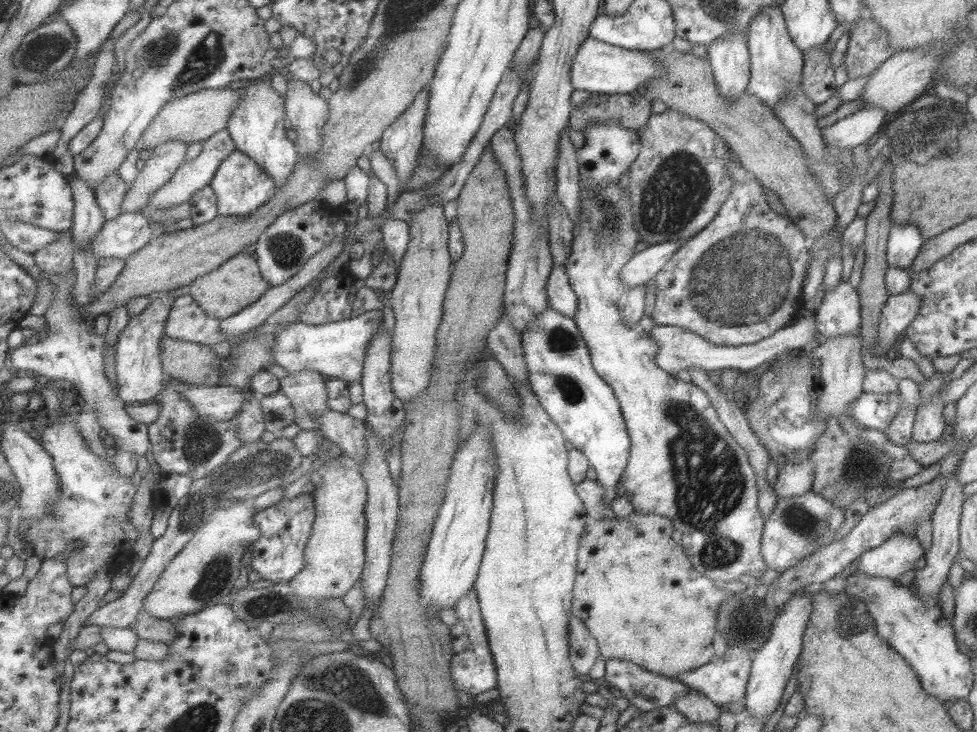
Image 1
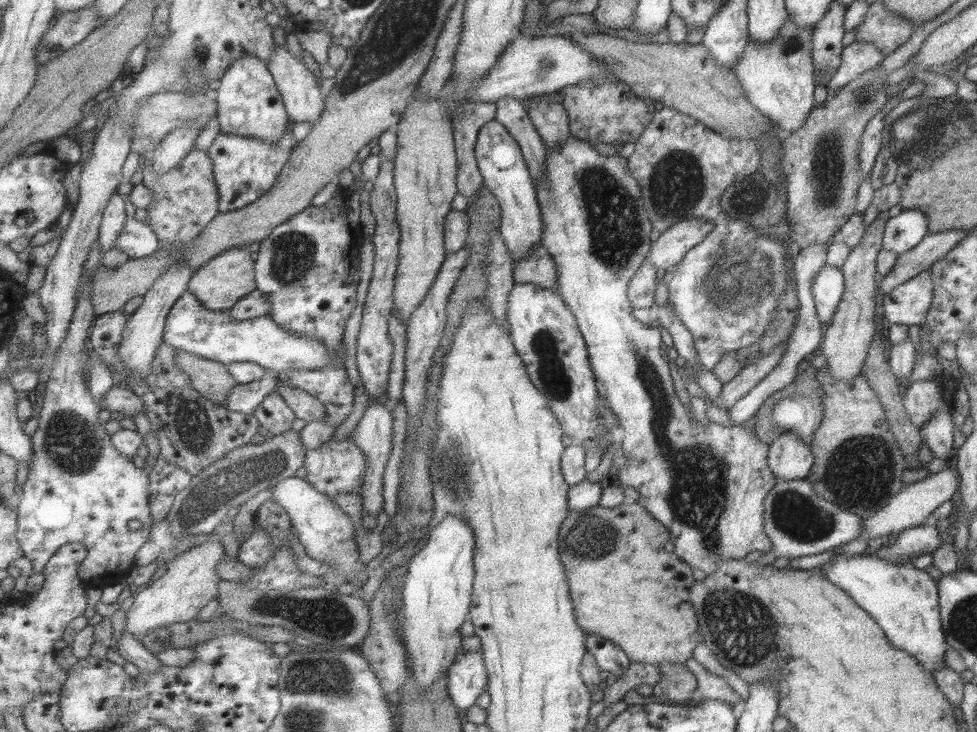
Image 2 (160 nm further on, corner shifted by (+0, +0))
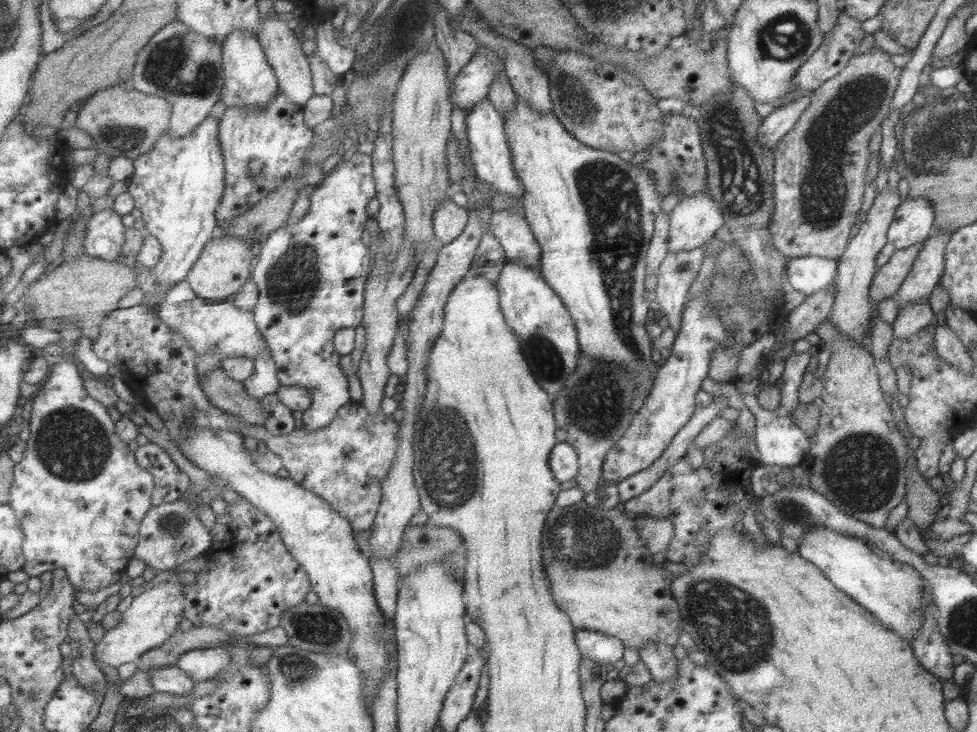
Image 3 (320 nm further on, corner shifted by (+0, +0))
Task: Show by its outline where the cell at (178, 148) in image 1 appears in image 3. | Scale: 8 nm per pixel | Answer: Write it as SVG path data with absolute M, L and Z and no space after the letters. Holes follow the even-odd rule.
M179 18L165 26L142 50L131 85L145 94L162 96L172 102L170 135L181 138L193 132L222 100L225 84L223 46L199 34Z

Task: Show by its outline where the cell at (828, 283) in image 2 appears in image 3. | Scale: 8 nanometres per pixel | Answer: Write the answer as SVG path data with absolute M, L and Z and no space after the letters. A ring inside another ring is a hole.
M789 256L785 266L786 285L805 296L811 296L817 290L834 284L837 264L836 259L820 256Z

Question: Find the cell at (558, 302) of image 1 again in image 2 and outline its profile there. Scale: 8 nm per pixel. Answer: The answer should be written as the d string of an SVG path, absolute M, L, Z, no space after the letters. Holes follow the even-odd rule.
M543 245L517 262L517 266L514 266L514 278L515 283L537 284L559 294L559 268L553 255Z

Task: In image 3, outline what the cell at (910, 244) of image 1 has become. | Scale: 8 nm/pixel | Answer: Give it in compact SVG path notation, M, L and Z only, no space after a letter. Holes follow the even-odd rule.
M907 197L895 209L886 232L886 241L894 249L922 242L933 230L934 208L924 198Z

